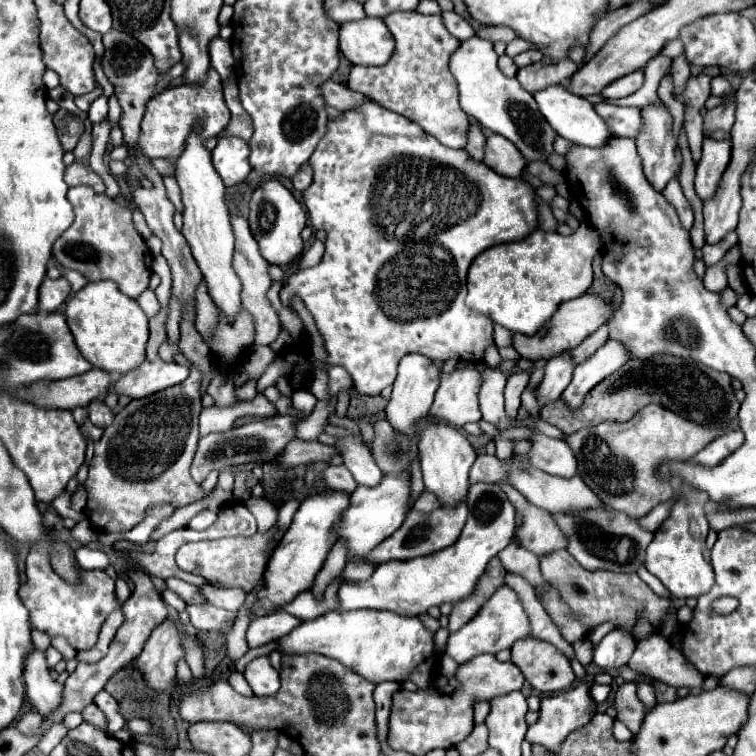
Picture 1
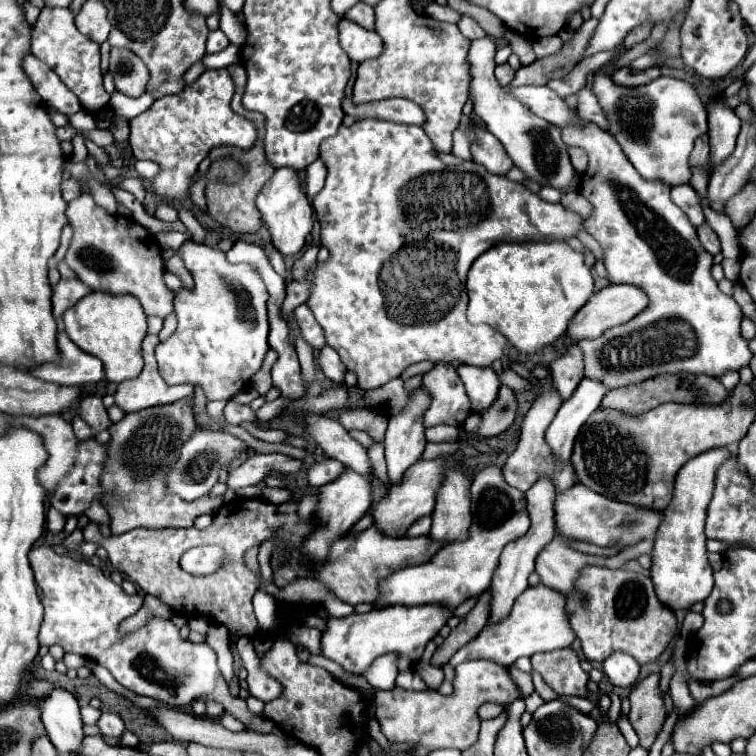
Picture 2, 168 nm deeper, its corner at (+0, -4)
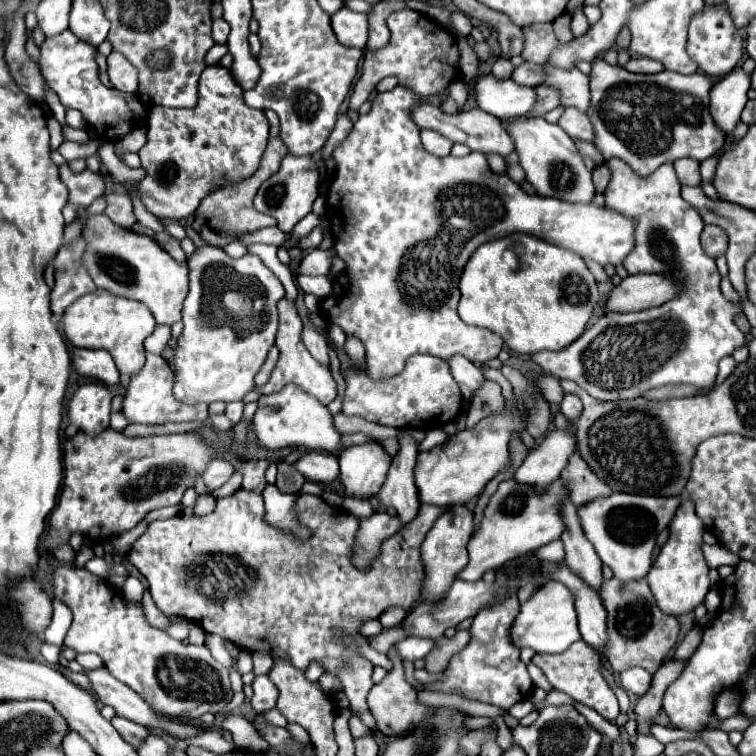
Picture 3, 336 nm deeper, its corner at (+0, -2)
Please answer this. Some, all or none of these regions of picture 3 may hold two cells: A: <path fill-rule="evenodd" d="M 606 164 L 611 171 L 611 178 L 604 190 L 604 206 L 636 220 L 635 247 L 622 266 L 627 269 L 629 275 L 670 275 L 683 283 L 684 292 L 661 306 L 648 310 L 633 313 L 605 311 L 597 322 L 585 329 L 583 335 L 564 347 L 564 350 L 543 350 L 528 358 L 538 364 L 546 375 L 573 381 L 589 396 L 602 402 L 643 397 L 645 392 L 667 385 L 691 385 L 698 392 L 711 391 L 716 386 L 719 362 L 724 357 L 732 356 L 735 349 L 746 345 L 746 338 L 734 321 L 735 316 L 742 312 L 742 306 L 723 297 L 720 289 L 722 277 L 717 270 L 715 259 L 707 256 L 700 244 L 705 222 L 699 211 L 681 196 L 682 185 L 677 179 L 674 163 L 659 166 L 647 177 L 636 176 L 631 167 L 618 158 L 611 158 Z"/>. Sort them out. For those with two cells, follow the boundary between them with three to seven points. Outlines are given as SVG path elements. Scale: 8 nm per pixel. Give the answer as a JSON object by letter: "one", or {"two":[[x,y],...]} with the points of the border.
{"A":"one"}

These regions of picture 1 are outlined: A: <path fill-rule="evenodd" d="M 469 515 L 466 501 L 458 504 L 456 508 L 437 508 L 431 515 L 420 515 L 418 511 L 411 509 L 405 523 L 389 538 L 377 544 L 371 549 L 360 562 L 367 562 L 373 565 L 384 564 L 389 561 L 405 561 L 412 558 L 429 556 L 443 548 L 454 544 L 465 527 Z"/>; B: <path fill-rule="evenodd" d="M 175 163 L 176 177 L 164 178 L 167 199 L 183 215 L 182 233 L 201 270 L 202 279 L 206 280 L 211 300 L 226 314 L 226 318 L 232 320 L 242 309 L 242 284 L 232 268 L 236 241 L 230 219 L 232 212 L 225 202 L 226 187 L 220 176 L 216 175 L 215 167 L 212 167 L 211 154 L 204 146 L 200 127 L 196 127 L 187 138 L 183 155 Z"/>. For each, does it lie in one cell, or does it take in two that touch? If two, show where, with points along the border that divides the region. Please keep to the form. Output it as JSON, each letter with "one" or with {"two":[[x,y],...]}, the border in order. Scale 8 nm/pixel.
{"A":"one","B":{"two":[[176,177],[183,206],[182,213]]}}

